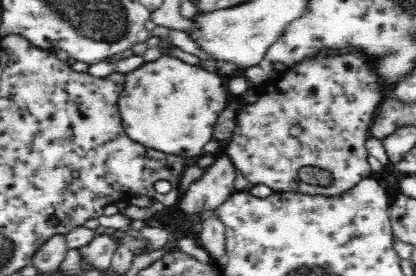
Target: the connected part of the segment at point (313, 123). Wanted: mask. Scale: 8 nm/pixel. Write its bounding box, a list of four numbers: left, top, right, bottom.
[227,52,387,195]

